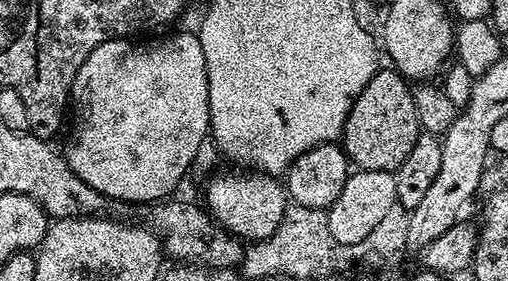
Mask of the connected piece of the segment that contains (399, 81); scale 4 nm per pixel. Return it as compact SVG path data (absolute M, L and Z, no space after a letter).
M390 67L381 68L359 93L346 117L342 147L347 158L366 171L397 172L422 133L409 82Z

